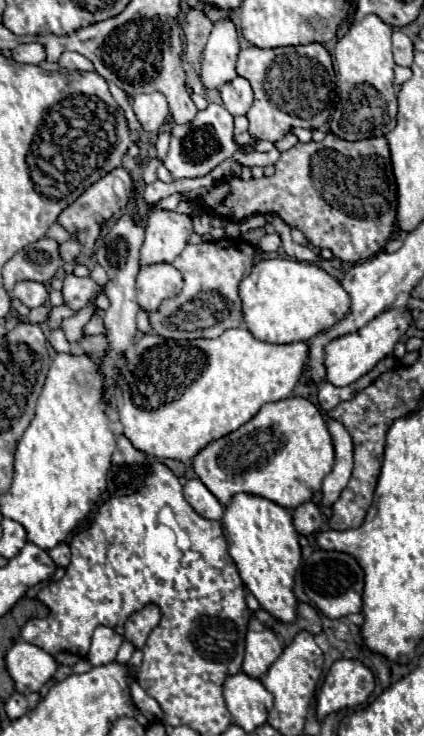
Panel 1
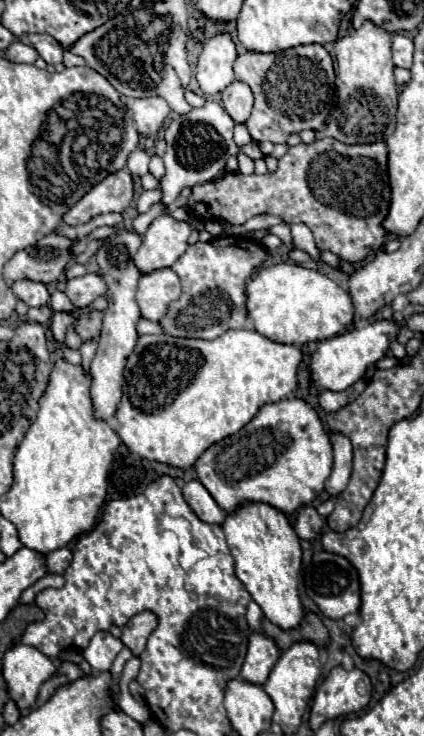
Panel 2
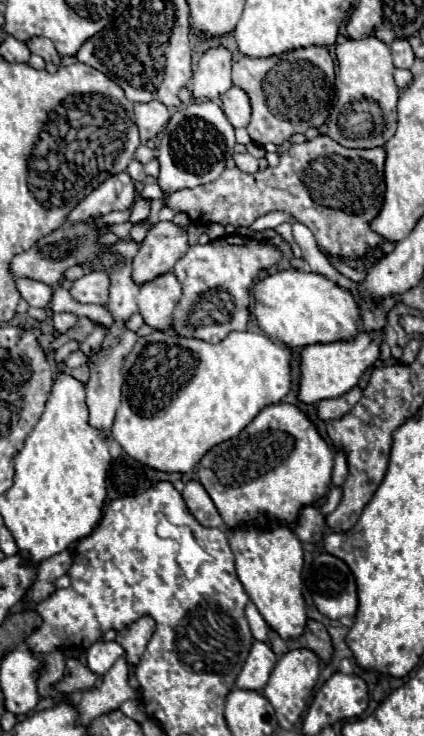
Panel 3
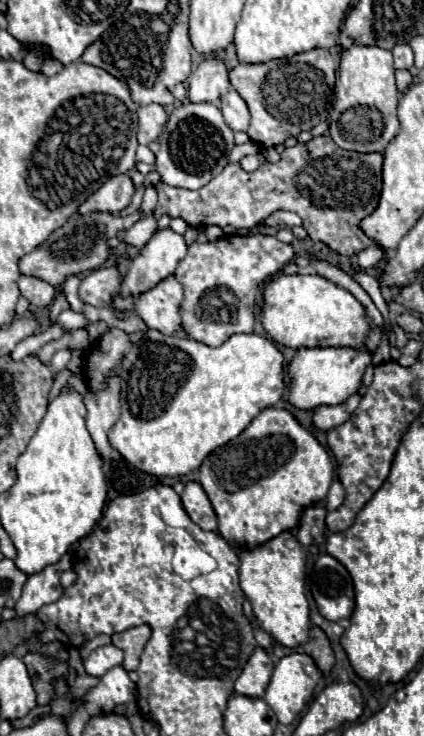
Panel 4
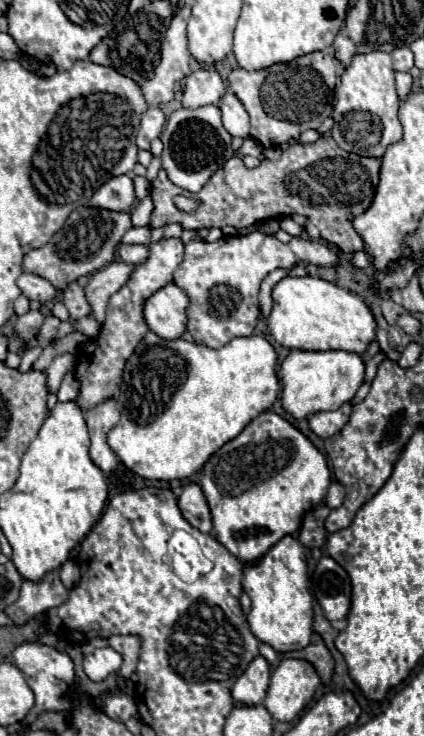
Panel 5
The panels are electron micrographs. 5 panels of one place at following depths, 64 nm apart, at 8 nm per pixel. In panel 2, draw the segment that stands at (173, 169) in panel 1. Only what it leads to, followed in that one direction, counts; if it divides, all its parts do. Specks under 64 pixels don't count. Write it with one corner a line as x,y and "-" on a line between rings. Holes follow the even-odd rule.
208,100
202,108
192,108
184,116
172,116
168,128
164,128
166,154
162,156
166,174
160,178
162,200
160,204
172,204
184,188
194,188
198,184
216,180
224,172
226,160
238,152
238,146
232,138
234,120
228,112
214,100

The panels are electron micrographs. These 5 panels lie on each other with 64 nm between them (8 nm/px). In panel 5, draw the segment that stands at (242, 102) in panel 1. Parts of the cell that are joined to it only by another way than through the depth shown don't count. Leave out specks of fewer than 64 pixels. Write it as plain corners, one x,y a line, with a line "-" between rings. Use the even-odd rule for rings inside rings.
226,92
220,100
220,110
222,110
222,124
234,138
248,138
250,136
250,120
248,112
244,110
242,102
232,94

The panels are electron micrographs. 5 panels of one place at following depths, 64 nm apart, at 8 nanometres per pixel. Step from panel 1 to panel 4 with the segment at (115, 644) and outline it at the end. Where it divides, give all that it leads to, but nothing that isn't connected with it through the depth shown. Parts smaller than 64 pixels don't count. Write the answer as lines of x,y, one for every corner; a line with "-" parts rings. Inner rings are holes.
108,644
102,648
96,648
86,660
84,660
84,670
90,676
104,676
104,672
112,670
116,664
122,664
122,650
118,650
116,646

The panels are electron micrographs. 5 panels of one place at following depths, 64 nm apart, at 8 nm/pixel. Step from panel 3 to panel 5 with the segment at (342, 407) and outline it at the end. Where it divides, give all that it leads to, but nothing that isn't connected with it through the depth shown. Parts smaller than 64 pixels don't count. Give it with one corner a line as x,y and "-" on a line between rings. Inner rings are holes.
336,410
336,412
318,412
318,414
308,418
310,430
322,440
326,440
328,436
334,436
336,432
340,432
340,428
346,422
348,422
348,416
344,416
340,410

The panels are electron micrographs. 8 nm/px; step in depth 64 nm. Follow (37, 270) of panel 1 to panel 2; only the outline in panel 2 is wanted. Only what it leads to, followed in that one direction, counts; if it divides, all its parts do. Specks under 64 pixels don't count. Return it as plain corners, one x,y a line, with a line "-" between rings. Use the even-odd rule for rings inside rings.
56,232
44,236
34,246
16,252
8,260
8,264
4,266
4,280
8,282
8,286
14,280
22,280
22,278
42,282
42,284
58,282
68,262
76,256
72,252
76,242
78,240
66,238

